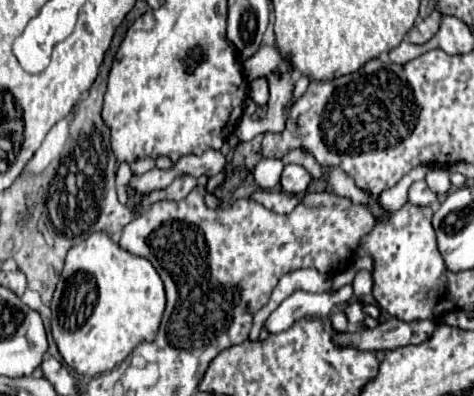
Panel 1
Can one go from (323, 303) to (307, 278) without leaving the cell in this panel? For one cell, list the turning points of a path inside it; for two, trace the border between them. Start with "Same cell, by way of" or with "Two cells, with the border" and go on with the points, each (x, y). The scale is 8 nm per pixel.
Two cells, with the border (268, 318), (269, 314), (276, 310), (285, 298), (288, 298), (297, 290), (304, 290), (310, 293), (325, 293), (329, 291)

